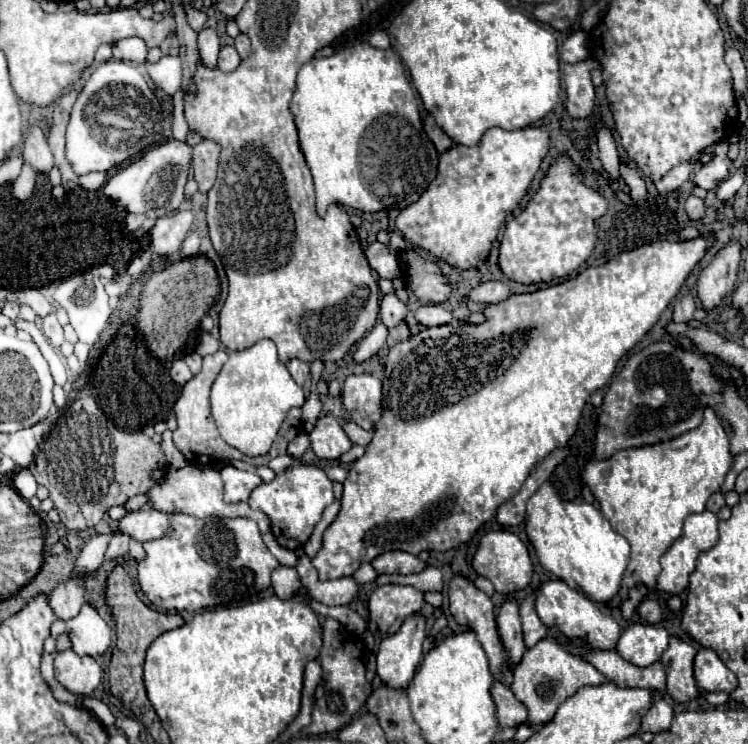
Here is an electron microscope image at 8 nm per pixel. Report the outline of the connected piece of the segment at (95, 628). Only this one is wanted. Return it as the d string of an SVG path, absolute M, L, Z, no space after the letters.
M83 605L81 613L69 621L55 621L51 625L51 635L59 637L61 633L69 633L73 641L73 649L79 655L103 655L111 645L111 629L99 617L97 609L91 605Z

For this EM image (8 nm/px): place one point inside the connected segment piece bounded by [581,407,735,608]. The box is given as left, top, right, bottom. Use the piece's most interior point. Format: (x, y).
(646, 493)

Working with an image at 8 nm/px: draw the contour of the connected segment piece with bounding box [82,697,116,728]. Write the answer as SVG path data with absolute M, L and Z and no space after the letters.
M85 697L83 699L82 706L85 709L91 711L93 715L95 715L99 720L105 720L105 723L102 723L104 727L108 728L114 725L116 717L112 714L107 705L102 701L91 697Z

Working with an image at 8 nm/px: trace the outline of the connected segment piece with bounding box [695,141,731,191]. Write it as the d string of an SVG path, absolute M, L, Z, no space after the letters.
M725 141L715 143L711 147L707 147L707 153L713 153L713 161L709 165L703 165L701 171L695 175L695 185L703 187L703 189L715 189L727 175L729 175L729 167L731 167L731 159L727 157L727 149L729 145Z

